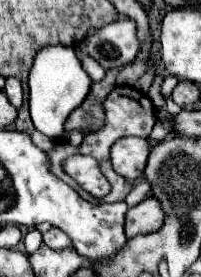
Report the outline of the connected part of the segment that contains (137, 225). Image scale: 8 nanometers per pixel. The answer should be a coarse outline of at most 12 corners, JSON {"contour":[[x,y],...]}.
{"contour":[[147,197],[125,215],[125,235],[159,231],[163,211]]}

